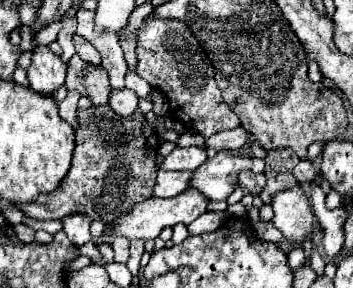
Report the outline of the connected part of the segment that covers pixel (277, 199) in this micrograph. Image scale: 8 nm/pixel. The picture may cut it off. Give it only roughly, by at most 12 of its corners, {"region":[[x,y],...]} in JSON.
{"region":[[301,186],[273,194],[273,224],[289,242],[311,234],[313,212]]}

